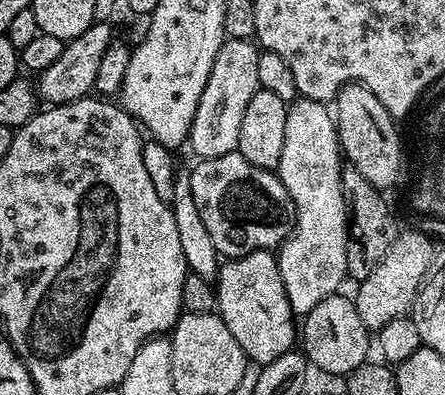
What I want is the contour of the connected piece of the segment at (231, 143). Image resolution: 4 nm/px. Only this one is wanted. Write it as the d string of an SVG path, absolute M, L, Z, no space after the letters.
M227 39L213 59L213 71L209 71L209 83L201 91L201 103L193 115L189 146L196 153L196 158L220 157L226 153L236 152L241 135L241 119L245 119L245 107L249 99L259 90L257 79L257 59L260 50L254 40Z

